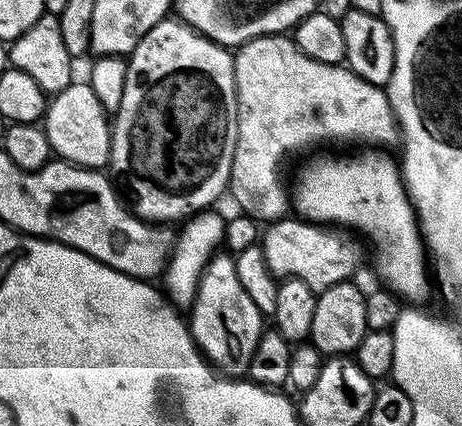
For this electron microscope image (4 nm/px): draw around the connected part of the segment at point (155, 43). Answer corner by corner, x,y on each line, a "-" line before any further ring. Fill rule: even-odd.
165,17
160,23
153,26
152,29
138,42
137,47
132,51
132,54
127,56
128,68
126,69
126,89
122,92
122,105
114,112
114,122
111,124
110,130
112,132
112,148
110,149
110,157
108,162
110,164
110,175
114,180
115,186
122,192
123,198
126,200
127,206
130,208
133,215
140,219
146,219
149,223
157,225
172,225
175,224
175,219
179,221
187,220
189,217
203,212
205,209
211,208
212,202
219,197
220,194
229,190
229,183
231,181
231,162
234,161
235,141
238,137
238,117
236,116
236,89
235,89
235,61
233,59
233,52
229,48
218,45
214,41
210,41
206,36
198,34
193,27
189,27
187,23
181,21
176,17

